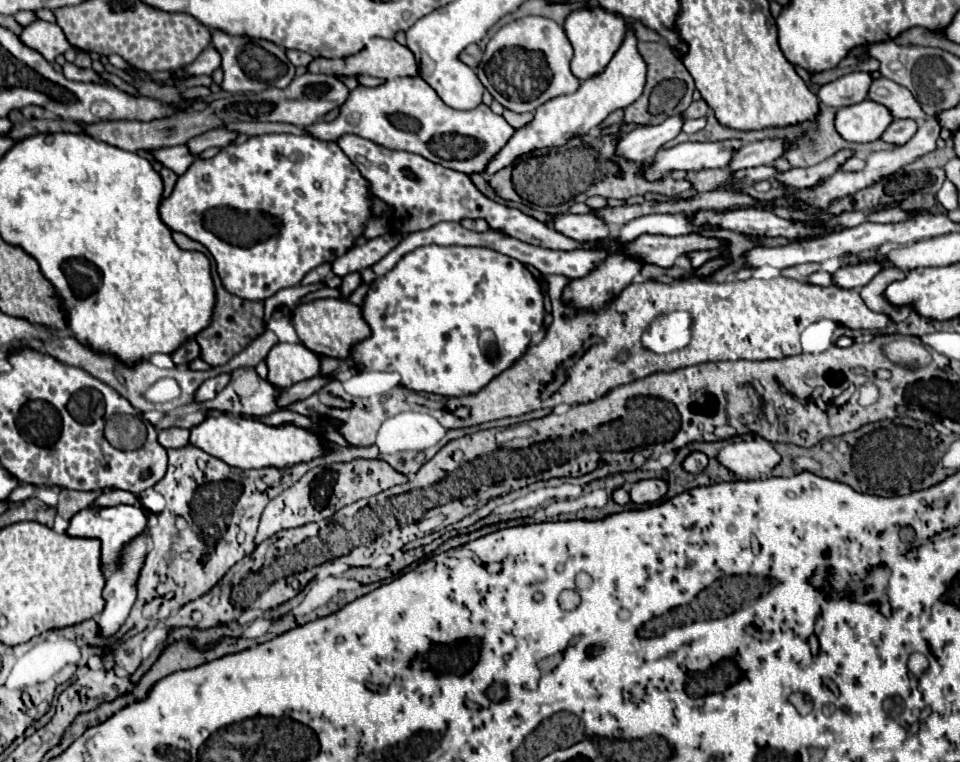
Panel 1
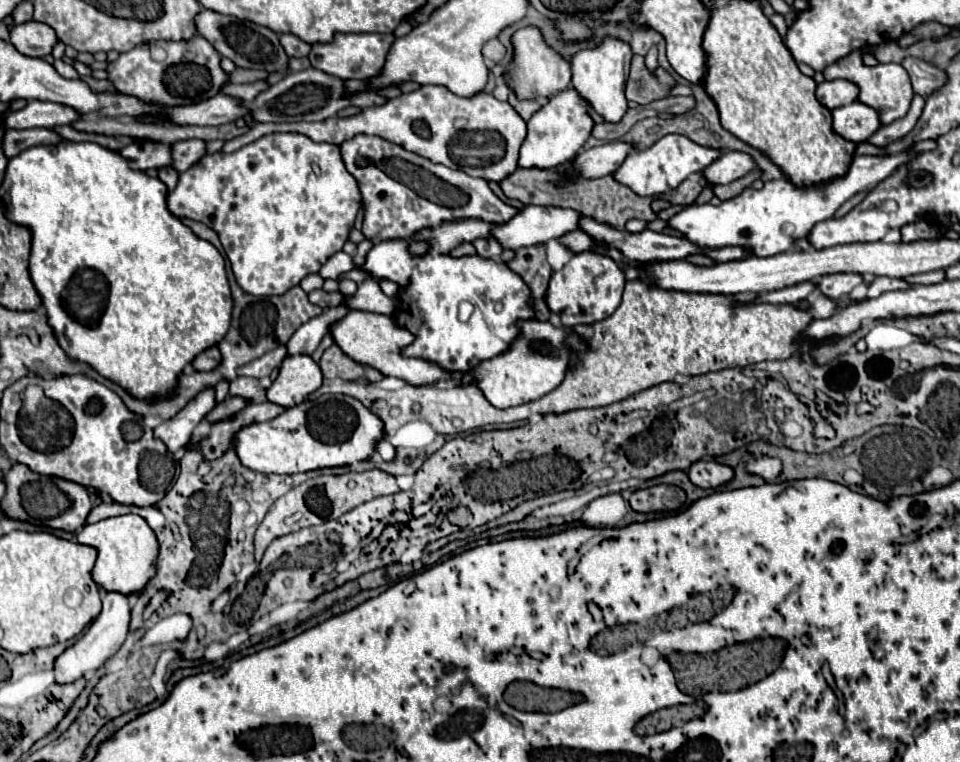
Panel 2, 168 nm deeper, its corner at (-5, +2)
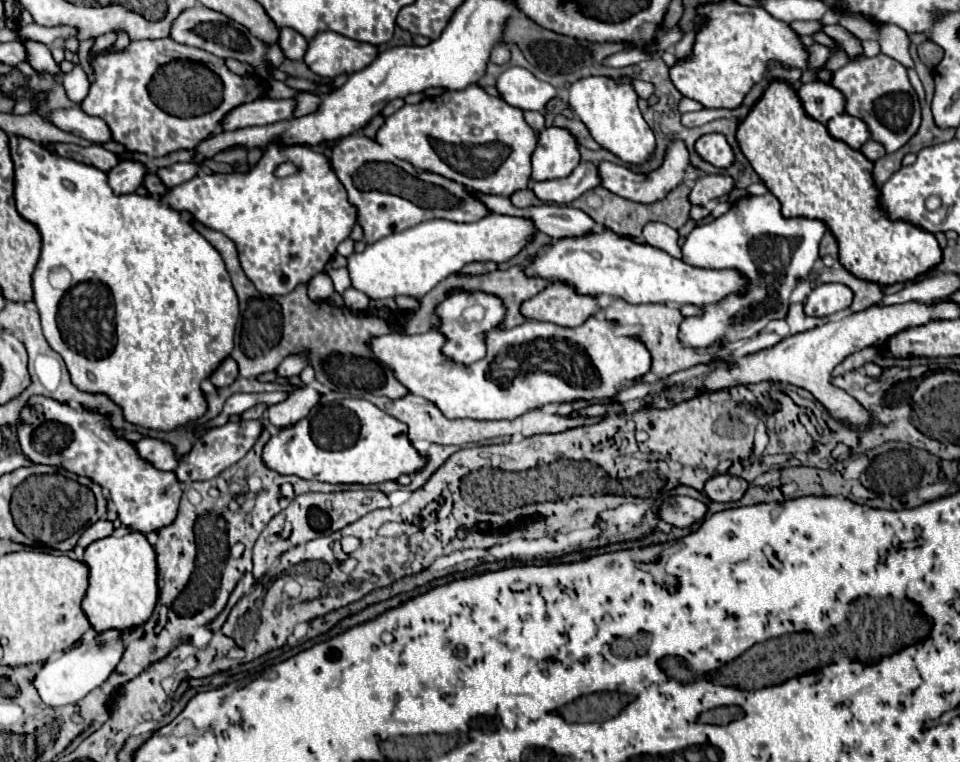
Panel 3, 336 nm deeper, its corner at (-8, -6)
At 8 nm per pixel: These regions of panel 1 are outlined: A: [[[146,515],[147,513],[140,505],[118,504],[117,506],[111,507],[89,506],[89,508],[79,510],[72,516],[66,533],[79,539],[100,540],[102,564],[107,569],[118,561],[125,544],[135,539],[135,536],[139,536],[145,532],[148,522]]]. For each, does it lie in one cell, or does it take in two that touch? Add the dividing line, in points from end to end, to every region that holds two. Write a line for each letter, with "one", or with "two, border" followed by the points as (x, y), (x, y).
A: one

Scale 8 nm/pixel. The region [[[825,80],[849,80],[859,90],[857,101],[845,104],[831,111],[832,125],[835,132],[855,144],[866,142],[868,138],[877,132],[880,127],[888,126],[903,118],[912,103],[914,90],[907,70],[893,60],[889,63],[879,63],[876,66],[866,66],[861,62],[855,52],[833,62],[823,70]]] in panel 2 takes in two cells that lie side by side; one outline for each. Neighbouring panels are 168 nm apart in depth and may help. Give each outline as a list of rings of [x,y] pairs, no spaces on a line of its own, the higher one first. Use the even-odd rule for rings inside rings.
[[[850,52],[847,56],[827,66],[823,70],[823,76],[827,81],[842,79],[855,84],[859,90],[857,101],[876,110],[879,114],[881,127],[888,126],[888,124],[903,118],[907,114],[914,97],[909,73],[900,63],[896,64],[894,60],[887,64],[879,63],[876,66],[866,66],[861,62],[859,56],[855,56],[855,52]]]
[[[859,101],[835,108],[831,117],[835,132],[855,144],[866,142],[881,127],[876,110]]]

